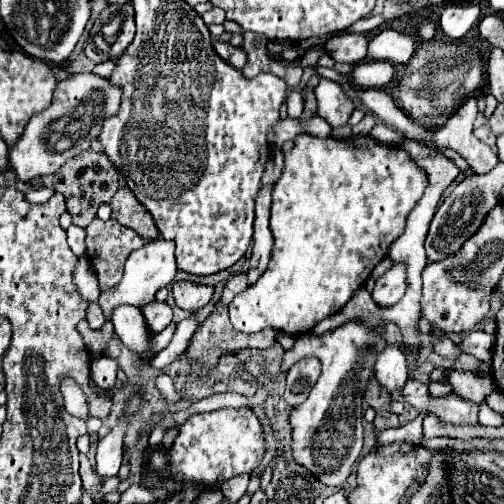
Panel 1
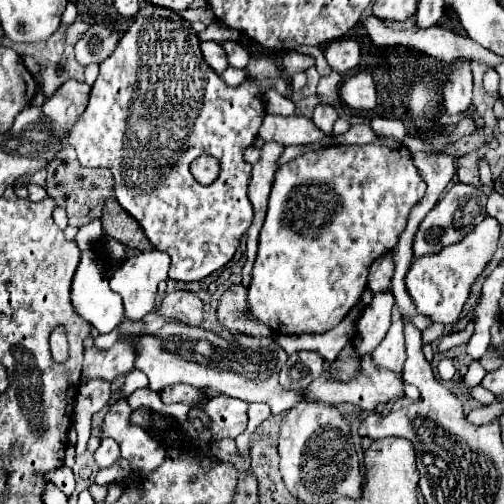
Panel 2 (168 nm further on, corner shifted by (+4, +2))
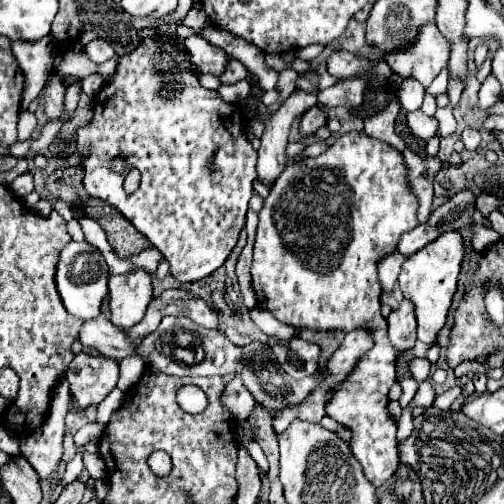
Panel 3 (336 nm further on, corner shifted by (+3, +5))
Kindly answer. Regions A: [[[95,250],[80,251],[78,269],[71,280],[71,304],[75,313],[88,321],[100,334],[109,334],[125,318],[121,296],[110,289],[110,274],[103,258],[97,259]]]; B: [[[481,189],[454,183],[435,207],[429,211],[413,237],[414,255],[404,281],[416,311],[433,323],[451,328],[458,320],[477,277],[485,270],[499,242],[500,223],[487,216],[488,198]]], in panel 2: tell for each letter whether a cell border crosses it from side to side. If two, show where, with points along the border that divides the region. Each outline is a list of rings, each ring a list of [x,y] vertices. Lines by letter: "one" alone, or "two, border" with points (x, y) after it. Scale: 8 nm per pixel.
A: one
B: two, border (486, 215), (481, 222), (460, 240), (436, 252), (414, 258)

